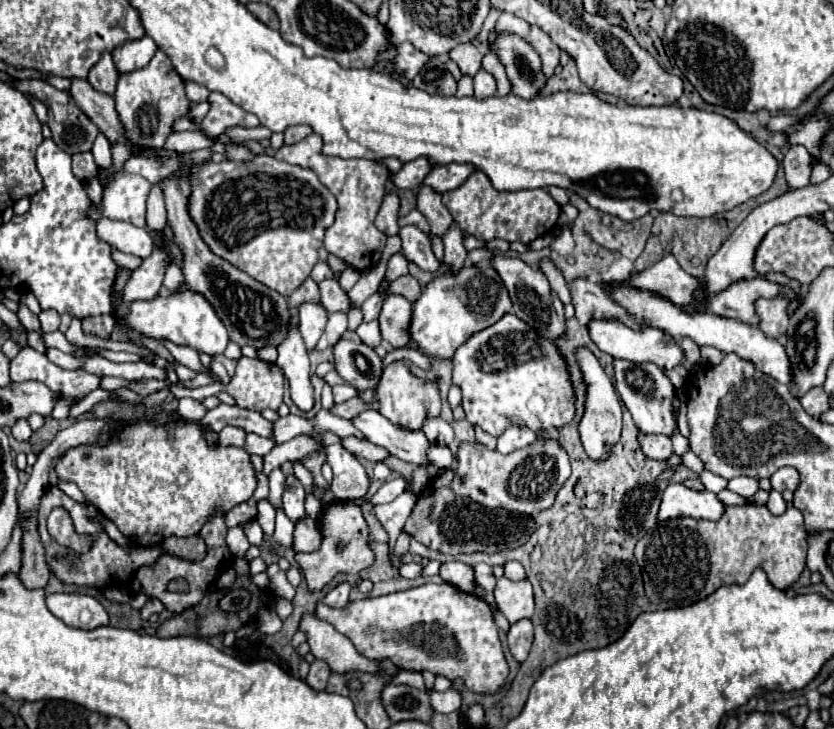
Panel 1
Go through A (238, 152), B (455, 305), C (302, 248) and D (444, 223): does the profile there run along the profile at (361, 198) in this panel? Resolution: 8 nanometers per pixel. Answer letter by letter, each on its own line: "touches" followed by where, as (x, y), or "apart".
A: apart
B: apart
C: touches (320, 182)
D: apart

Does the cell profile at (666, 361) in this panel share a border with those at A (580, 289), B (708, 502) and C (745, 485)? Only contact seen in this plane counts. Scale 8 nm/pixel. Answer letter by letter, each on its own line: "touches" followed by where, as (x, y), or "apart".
A: touches (618, 322)
B: apart
C: apart

